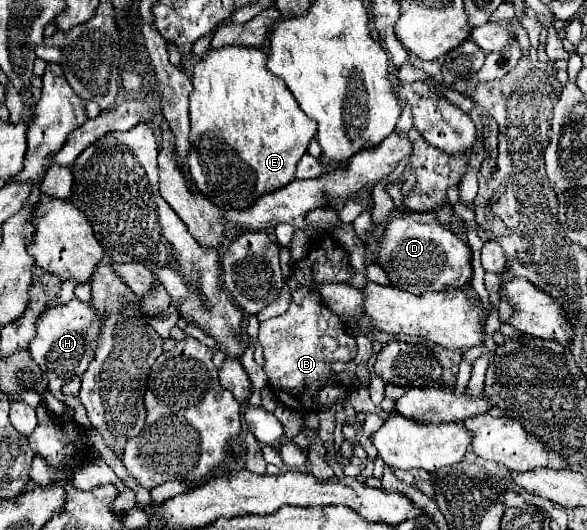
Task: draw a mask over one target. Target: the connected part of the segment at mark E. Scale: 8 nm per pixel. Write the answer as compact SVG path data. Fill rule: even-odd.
M223 45L219 49L209 49L193 67L193 91L189 95L191 149L187 165L199 191L219 209L251 207L259 195L291 183L295 179L297 161L305 155L309 141L317 133L317 123L301 111L291 91L265 67L265 63L267 55L257 47Z

